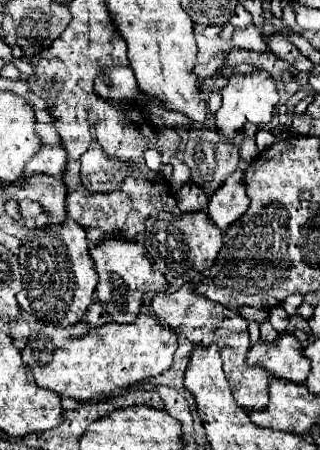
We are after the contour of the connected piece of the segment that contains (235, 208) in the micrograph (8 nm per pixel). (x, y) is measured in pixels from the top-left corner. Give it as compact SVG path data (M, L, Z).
M236 171L226 179L226 185L222 185L218 193L214 193L206 213L210 215L210 221L226 233L226 229L246 213L246 209L248 209L248 197L244 191L242 173Z

